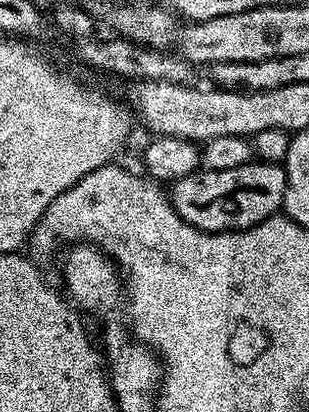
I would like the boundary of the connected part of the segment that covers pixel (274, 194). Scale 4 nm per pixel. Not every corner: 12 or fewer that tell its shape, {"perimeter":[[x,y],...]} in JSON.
{"perimeter":[[250,161],[168,184],[200,231],[246,231],[282,210],[285,168]]}

